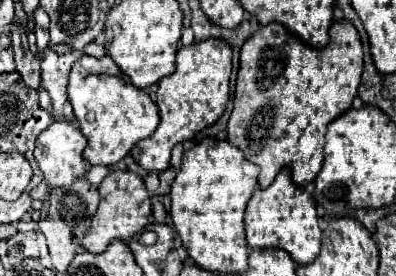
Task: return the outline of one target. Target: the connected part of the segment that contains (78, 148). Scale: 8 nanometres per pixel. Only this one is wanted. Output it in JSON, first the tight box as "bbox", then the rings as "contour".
{"bbox":[34,88,86,187],"contour":[[[43,88],[37,89],[37,93],[40,106],[52,115],[52,123],[46,127],[46,131],[42,131],[38,135],[34,157],[36,157],[40,171],[44,173],[44,179],[48,181],[50,187],[70,187],[74,177],[84,177],[84,173],[86,173],[86,163],[82,157],[82,151],[86,147],[86,137],[74,121],[68,121],[54,113],[50,97]]]}

